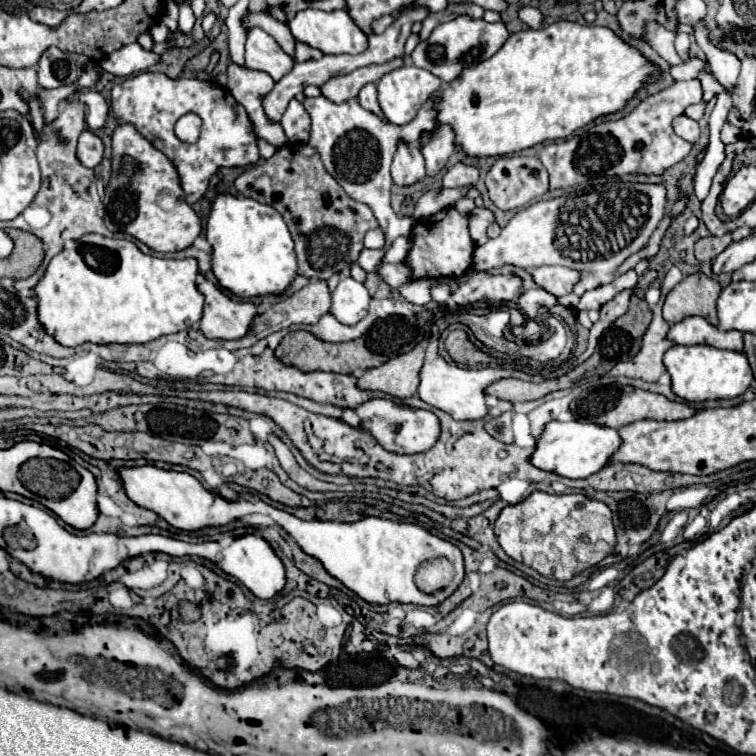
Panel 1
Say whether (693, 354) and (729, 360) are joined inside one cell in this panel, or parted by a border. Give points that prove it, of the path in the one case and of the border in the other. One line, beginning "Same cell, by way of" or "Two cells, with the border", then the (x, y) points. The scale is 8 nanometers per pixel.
Same cell, by way of (725, 366)

